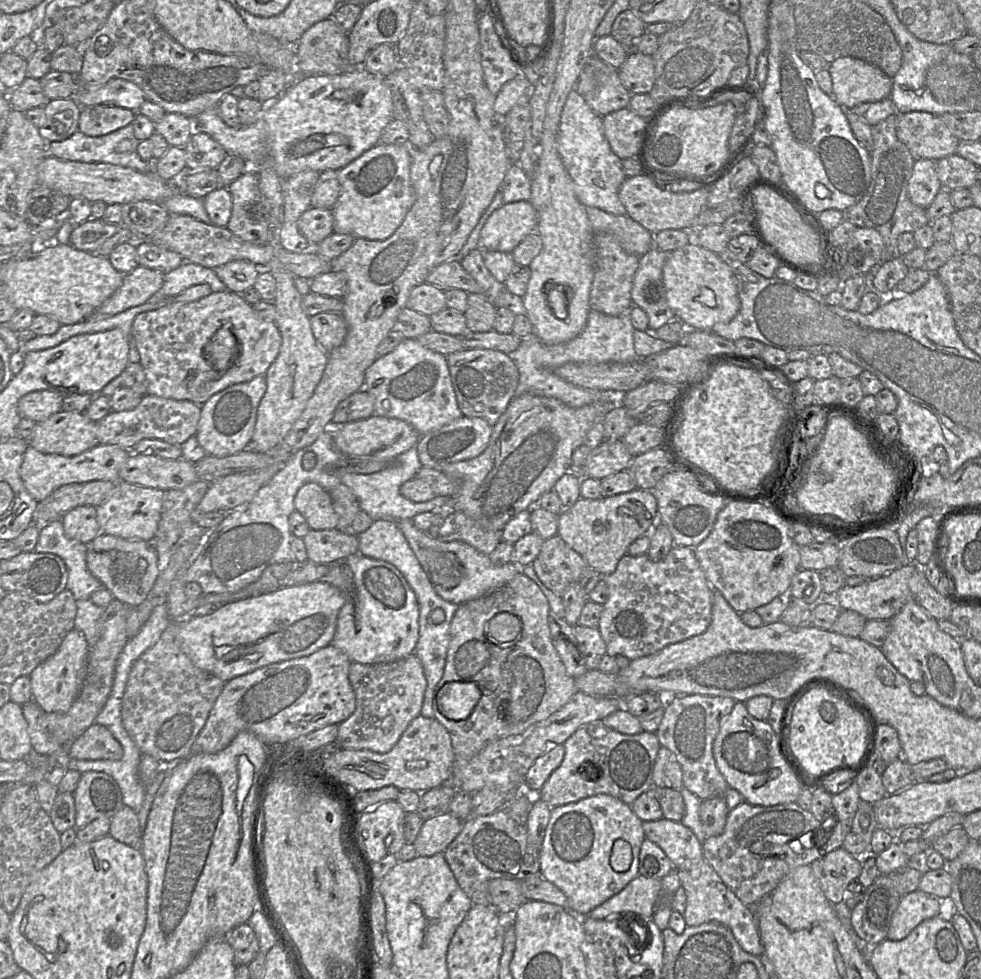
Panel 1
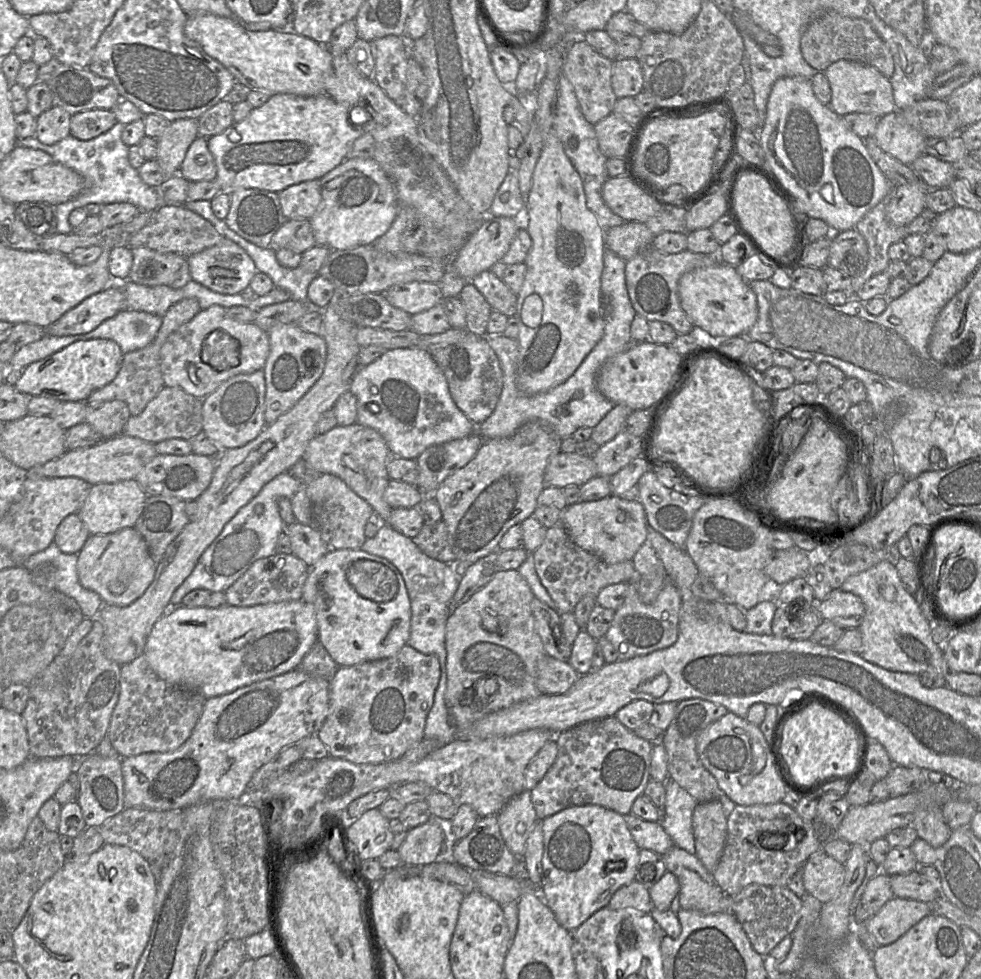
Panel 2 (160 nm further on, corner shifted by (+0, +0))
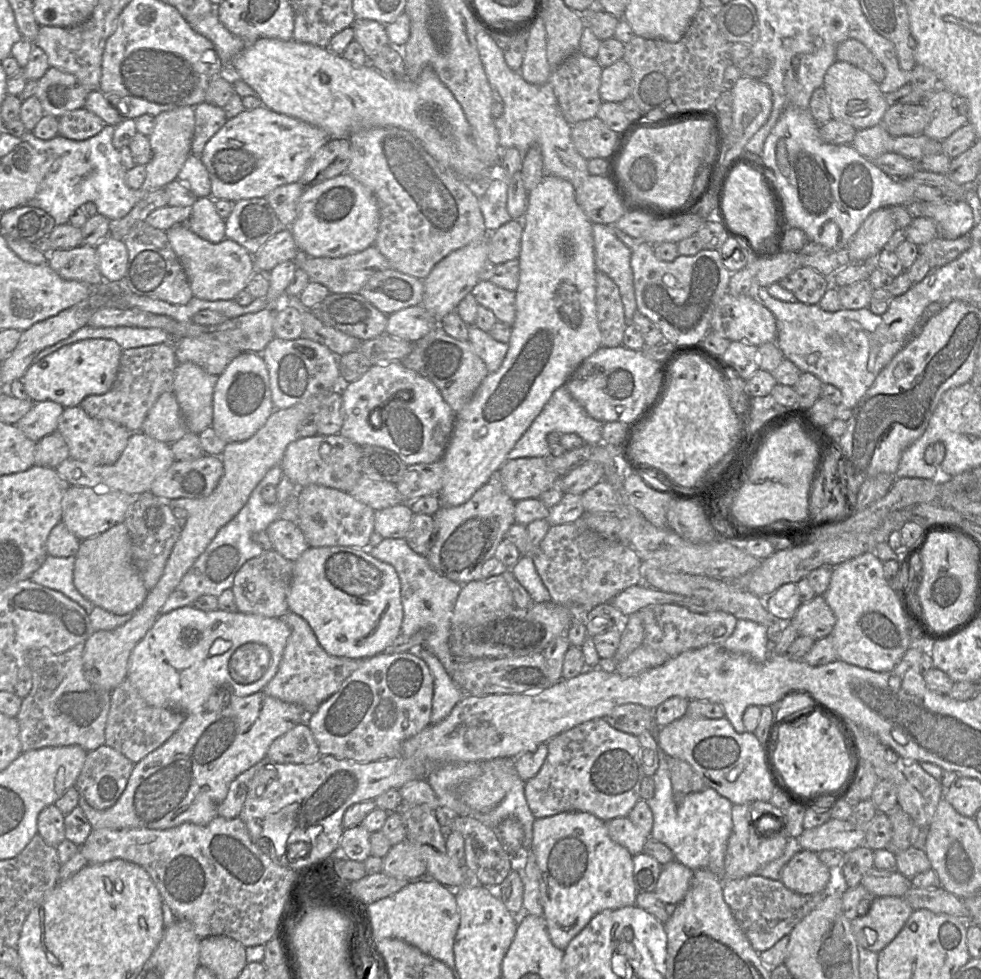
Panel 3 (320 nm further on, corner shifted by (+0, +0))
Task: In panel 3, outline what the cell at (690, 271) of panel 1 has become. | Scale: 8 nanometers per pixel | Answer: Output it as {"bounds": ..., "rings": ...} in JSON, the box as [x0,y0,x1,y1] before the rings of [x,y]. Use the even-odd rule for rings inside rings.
{"bounds":[711,292,777,347],"rings":[[[727,292],[713,311],[711,330],[731,341],[759,347],[776,341],[777,322],[774,314],[754,295]]]}

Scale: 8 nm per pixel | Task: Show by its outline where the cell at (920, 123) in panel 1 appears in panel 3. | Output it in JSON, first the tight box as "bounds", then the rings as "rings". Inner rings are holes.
{"bounds":[851,124,894,160],"rings":[[[879,124],[870,128],[857,130],[851,145],[861,155],[873,160],[884,153],[891,152],[893,139],[894,137]]]}

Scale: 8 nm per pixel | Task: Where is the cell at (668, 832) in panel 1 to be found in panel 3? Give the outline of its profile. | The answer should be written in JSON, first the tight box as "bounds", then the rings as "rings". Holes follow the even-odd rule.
{"bounds":[607,817,650,856],"rings":[[[619,817],[607,821],[610,838],[625,847],[633,856],[643,852],[650,835],[637,827],[628,817]]]}

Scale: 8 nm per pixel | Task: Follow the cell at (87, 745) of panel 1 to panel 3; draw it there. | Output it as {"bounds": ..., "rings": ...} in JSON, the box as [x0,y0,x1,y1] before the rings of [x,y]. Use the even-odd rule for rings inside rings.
{"bounds":[78,691,308,830],"rings":[[[264,691],[245,697],[230,697],[228,705],[221,710],[187,714],[178,730],[163,745],[134,764],[127,785],[113,806],[106,810],[96,810],[81,795],[78,806],[83,810],[92,829],[164,830],[183,823],[206,826],[218,816],[218,808],[226,798],[230,784],[240,774],[262,761],[277,738],[306,722],[307,717],[308,714],[300,706],[271,697]]]}

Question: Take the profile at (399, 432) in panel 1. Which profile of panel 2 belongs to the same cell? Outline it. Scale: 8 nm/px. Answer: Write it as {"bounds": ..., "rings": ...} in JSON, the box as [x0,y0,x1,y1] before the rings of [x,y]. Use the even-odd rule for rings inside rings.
{"bounds":[303,423,393,523],"rings":[[[354,423],[348,426],[337,425],[324,434],[317,434],[308,443],[303,460],[312,473],[331,474],[342,479],[373,508],[380,522],[386,523],[393,510],[384,500],[384,492],[390,481],[387,463],[391,457],[386,441],[378,431]]]}

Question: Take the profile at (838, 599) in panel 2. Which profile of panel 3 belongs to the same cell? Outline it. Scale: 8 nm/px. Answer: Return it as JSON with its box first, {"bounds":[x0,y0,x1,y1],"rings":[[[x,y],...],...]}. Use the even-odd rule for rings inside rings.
{"bounds":[790,595,835,641],"rings":[[[816,595],[811,601],[801,603],[790,620],[799,636],[808,636],[815,641],[828,636],[835,622],[835,615],[823,595]]]}

